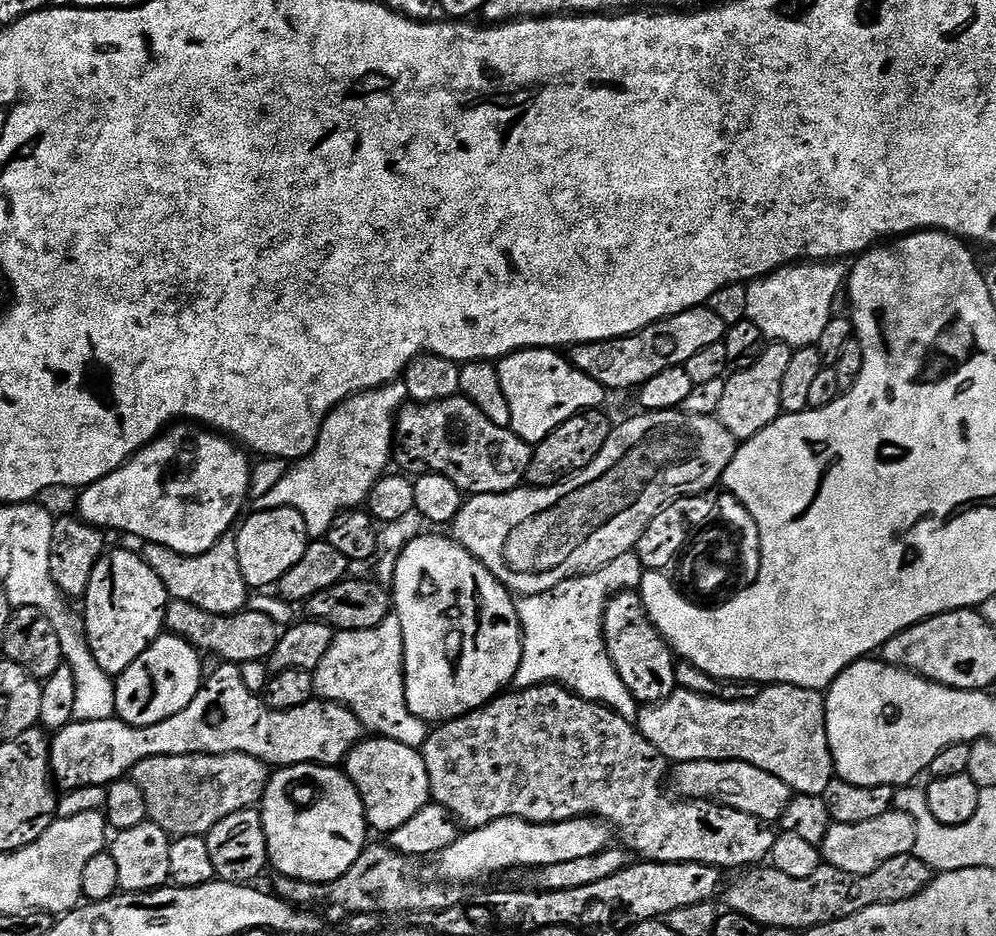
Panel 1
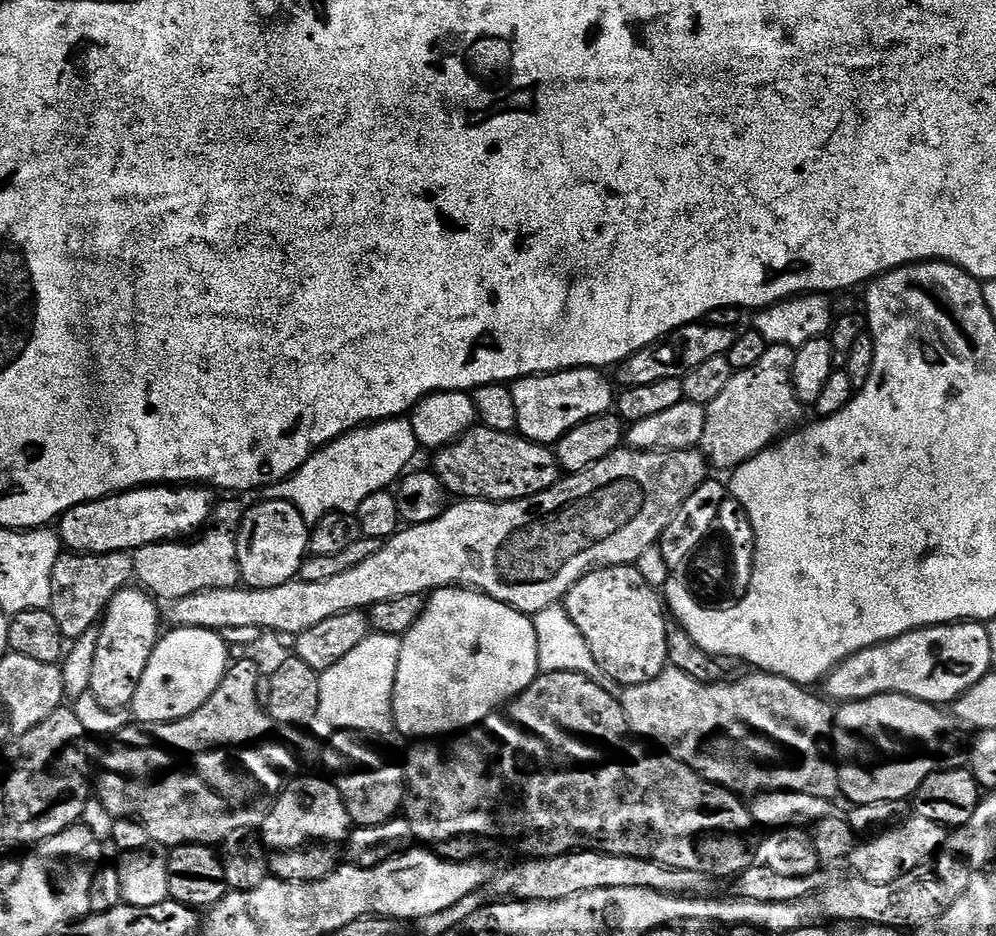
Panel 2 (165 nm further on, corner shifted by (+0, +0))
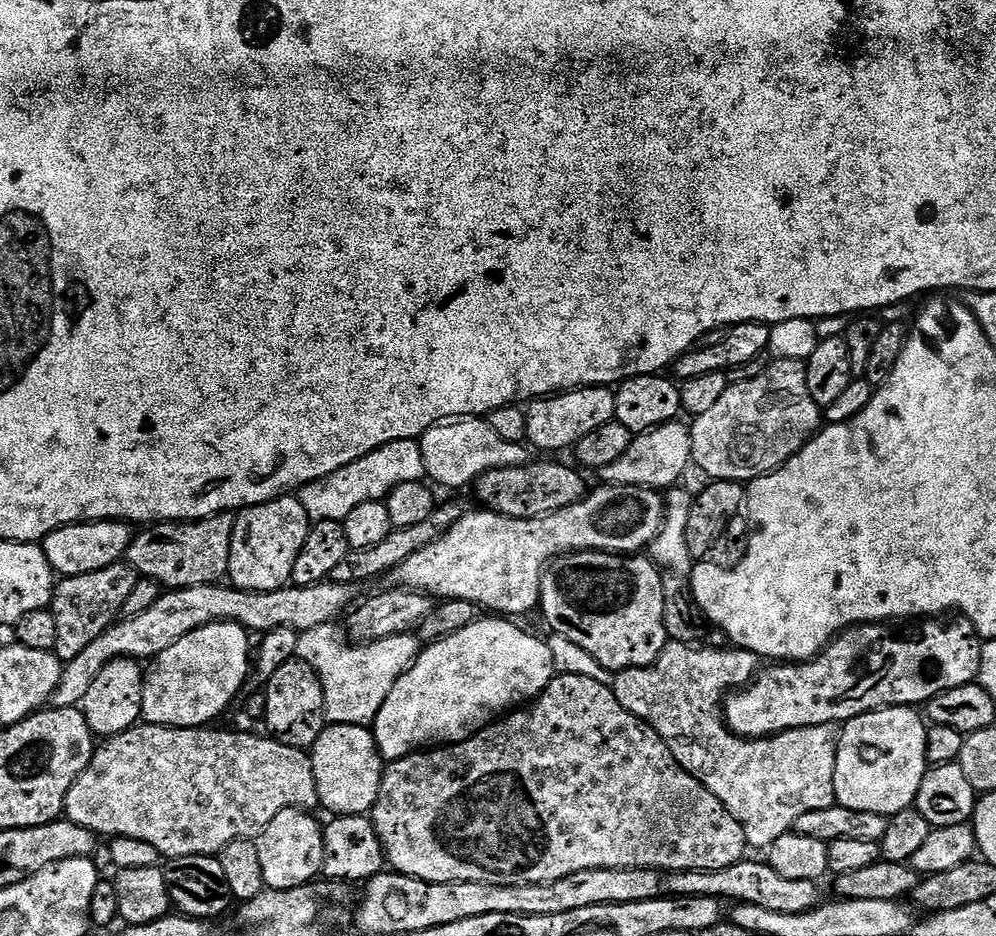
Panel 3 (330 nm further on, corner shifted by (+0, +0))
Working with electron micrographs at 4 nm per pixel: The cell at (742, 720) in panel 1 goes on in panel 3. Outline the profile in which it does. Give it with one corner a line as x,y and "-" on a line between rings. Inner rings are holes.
669,642
650,666
627,668
624,672
616,673
614,689
618,702
622,702
627,712
649,724
664,739
676,761
691,776
698,778
698,782
702,782
702,786
706,786
706,790
710,790
710,794
714,794
714,798
718,798
718,802
722,802
722,806
726,806
734,818
738,818
752,850
771,848
778,838
795,829
796,819
802,814
810,810
826,810
836,804
834,774
840,745
840,728
835,724
787,728
775,736
759,738
737,736
728,727
722,711
726,697
733,690
745,687
761,664
761,657
745,648
710,648

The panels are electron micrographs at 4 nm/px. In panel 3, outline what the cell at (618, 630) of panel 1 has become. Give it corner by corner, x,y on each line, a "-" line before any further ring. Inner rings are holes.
569,552
566,556
558,556
544,569
544,577
540,583
540,602
538,608
544,613
545,625
552,627
551,631
562,638
570,638
574,646
582,646
586,654
593,656
595,660
608,668
611,672
624,672
627,668
645,668
653,664
662,654
664,647
670,642
666,634
666,626
662,618
662,572
644,554
613,554
611,552

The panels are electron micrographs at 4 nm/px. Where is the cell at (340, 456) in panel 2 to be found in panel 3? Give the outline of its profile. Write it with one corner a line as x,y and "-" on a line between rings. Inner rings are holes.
399,440
390,442
350,462
350,466
342,466
342,470
299,489
298,498
306,510
309,521
338,520
342,522
346,514
354,510
354,506
362,506
362,502
371,500
384,500
394,490
394,486
402,486
402,482
423,481
425,476
419,443
414,440

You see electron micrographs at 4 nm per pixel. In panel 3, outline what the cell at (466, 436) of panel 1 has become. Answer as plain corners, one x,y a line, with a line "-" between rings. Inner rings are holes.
529,462
517,468
495,468
480,476
474,485
474,491
487,511
523,520
538,518
570,506
585,496
586,487
584,488
583,478
579,476
581,473
569,464

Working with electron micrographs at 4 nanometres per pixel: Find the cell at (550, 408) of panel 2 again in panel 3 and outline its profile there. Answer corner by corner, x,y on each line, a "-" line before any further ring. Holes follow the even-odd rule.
608,386
573,388
571,392
562,392
531,401
526,411
528,413
527,443
533,449
536,447
544,452
556,452
559,448
571,449
579,440
586,438
586,434
616,419
616,394

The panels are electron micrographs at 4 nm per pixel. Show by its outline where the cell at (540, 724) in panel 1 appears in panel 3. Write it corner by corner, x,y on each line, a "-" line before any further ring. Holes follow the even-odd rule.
563,674
553,676
551,682
546,686
546,690
540,693
535,700
531,701
530,707
520,706
515,710
509,711
507,714
493,720
488,727
483,728
480,732
475,732
470,739
463,740
461,744
433,746
427,750
411,752
410,755
402,757
401,760
391,761
391,763
385,767
382,786
378,790
378,798
370,813
370,819
372,825
376,827
376,833
380,839
380,844
384,848
384,858
387,867
391,869
391,871
400,873
401,876
413,876
419,880
434,882
435,884
441,884
442,882
482,882
483,884
493,884
494,886
549,884
558,878
566,878
566,874
576,874
578,870
602,870
603,868
658,868
661,872
722,870
726,866
734,866
739,860
745,859
746,853
749,851
749,846
746,842
746,834
742,830
738,818
734,818
734,814
730,814
730,810
726,810
726,806
722,806
722,802
718,802
718,798
714,798
714,794
710,794
710,790
706,790
706,786
702,786
702,782
698,782
698,778
691,776
691,774
676,761
674,754
668,749
664,739
662,739
649,724
644,723
643,720
638,719
634,714
627,712
622,706
622,702
618,702
618,698
613,689
602,686
602,682
594,682
594,678
586,678
585,676
566,676

